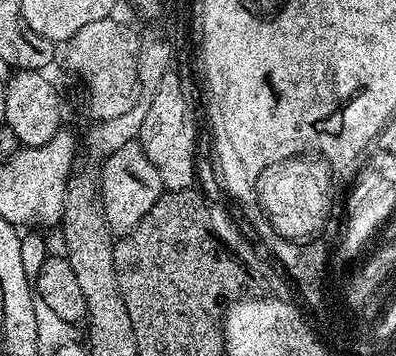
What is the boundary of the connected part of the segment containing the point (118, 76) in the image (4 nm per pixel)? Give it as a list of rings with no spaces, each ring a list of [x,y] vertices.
[[[109,16],[102,20],[94,20],[94,24],[86,24],[86,28],[78,28],[74,36],[69,38],[62,50],[62,58],[68,61],[68,66],[84,81],[88,89],[88,110],[96,120],[106,122],[111,115],[126,112],[129,102],[135,98],[135,88],[140,82],[139,78],[139,36],[135,29],[115,22],[115,17]]]

